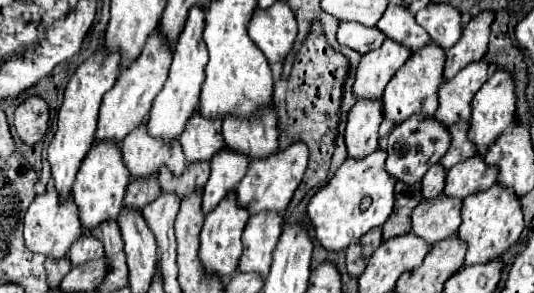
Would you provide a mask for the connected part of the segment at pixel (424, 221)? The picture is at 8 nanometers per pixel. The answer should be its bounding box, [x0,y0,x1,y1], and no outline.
[411,194,461,246]

